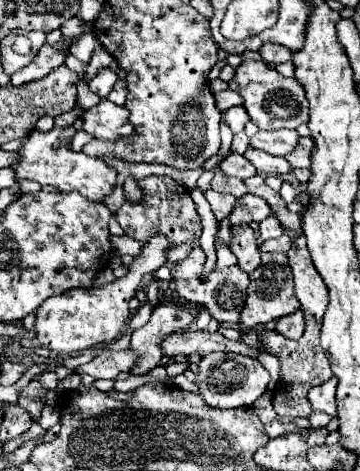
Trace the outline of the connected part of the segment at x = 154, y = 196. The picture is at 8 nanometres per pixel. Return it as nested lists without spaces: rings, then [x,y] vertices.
[[[146,177],[140,181],[142,189],[144,189],[144,203],[142,205],[134,205],[134,203],[124,203],[118,211],[116,211],[116,219],[120,223],[120,227],[124,229],[124,233],[136,241],[148,241],[154,233],[164,233],[170,237],[172,245],[180,245],[192,237],[198,239],[200,235],[200,215],[196,211],[196,205],[190,197],[190,193],[178,185],[174,179],[170,177]]]

